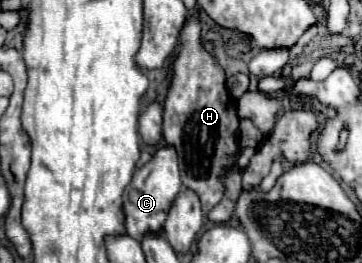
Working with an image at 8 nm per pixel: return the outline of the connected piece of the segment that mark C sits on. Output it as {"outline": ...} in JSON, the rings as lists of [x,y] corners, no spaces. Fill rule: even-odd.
{"outline":[[[159,146],[153,158],[133,174],[131,184],[125,188],[123,214],[125,214],[127,234],[141,240],[145,234],[161,232],[169,206],[179,190],[181,190],[181,182],[179,182],[179,168],[177,168],[177,152],[173,150],[173,146]]]}

